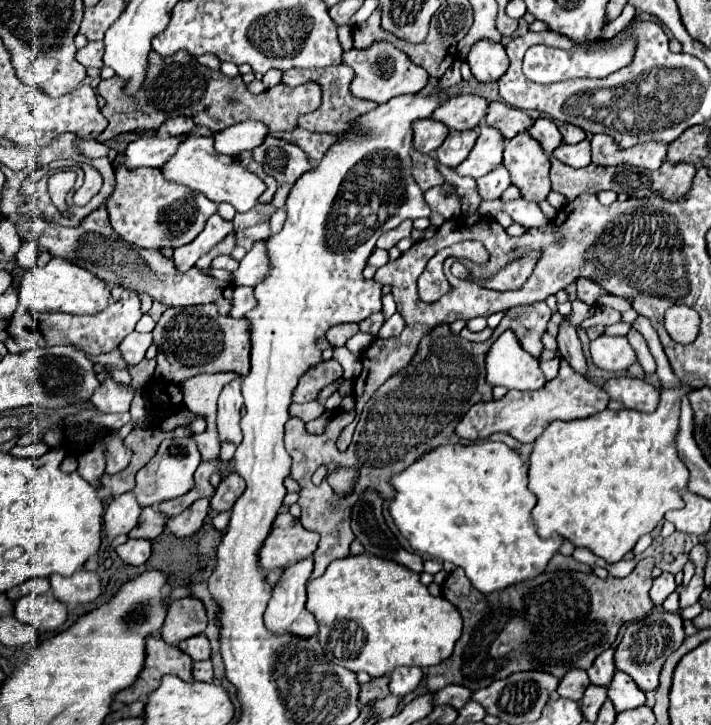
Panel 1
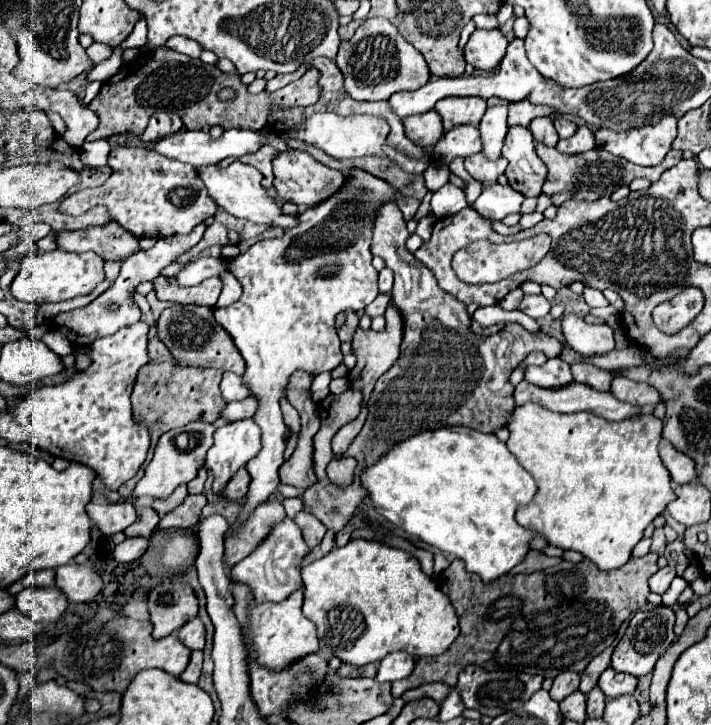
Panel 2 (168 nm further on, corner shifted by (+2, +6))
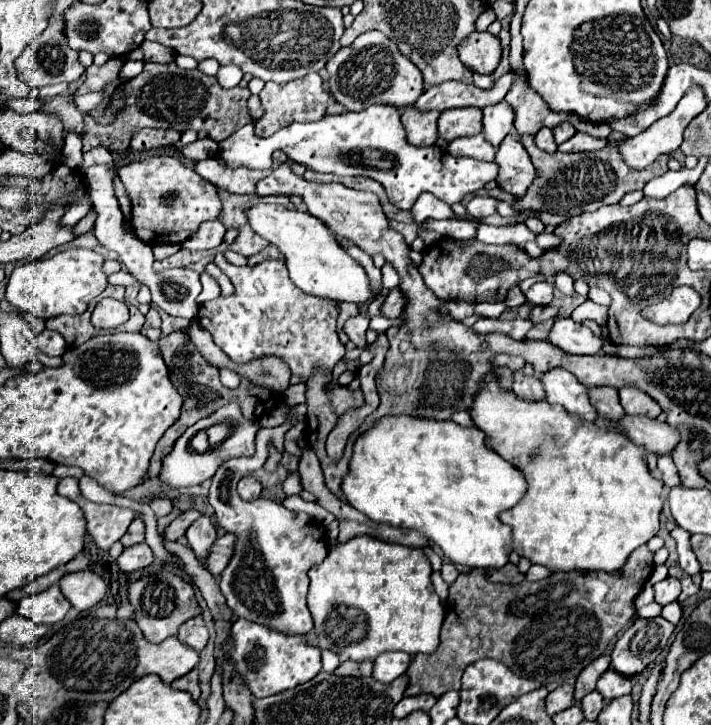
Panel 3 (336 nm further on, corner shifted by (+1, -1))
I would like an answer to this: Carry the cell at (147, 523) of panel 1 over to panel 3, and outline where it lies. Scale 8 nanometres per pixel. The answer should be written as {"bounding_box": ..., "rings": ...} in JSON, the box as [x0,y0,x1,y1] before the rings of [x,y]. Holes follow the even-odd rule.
{"bounding_box":[121,517,145,547],"rings":[[[137,517],[137,519],[133,519],[133,523],[131,523],[129,531],[125,533],[125,537],[121,539],[121,543],[125,547],[131,547],[131,545],[137,545],[137,543],[143,543],[143,541],[145,541],[145,523]]]}

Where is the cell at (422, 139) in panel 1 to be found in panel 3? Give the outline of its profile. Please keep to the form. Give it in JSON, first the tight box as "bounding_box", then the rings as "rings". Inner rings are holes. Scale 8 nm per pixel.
{"bounding_box":[401,107,439,147],"rings":[[[411,107],[401,115],[401,123],[407,133],[407,141],[415,147],[431,147],[437,141],[437,119],[439,111],[419,113]]]}

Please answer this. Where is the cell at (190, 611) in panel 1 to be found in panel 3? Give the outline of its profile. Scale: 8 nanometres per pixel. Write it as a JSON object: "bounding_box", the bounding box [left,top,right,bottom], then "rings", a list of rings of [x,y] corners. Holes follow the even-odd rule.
{"bounding_box":[129,569,201,643],"rings":[[[163,569],[157,575],[143,577],[141,581],[131,583],[129,585],[129,601],[135,607],[135,619],[143,631],[143,635],[151,643],[161,643],[167,637],[177,635],[179,627],[187,619],[201,615],[201,607],[195,599],[193,587],[187,581],[183,581],[177,575],[177,571],[173,571],[173,569]]]}

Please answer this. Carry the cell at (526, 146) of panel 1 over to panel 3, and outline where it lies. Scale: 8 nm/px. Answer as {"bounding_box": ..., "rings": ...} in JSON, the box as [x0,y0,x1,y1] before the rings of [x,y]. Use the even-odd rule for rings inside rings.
{"bounding_box":[495,133,537,197],"rings":[[[509,133],[503,139],[497,149],[495,163],[499,165],[499,187],[507,193],[513,193],[515,197],[523,197],[537,177],[529,153],[525,151],[519,137],[515,137],[515,133]]]}

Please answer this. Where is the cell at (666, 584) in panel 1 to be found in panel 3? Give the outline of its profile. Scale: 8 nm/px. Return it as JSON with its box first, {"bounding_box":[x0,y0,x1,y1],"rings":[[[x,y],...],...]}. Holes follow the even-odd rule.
{"bounding_box":[653,577,681,605],"rings":[[[667,577],[667,579],[659,581],[659,583],[655,583],[653,589],[655,589],[655,601],[661,603],[661,605],[667,605],[667,603],[673,603],[679,597],[681,583],[679,583],[679,579]]]}

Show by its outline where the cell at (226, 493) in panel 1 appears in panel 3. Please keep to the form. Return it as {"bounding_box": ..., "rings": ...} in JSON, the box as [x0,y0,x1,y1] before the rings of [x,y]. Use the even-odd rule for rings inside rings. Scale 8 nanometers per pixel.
{"bounding_box":[237,475,261,501],"rings":[[[247,475],[247,477],[243,477],[243,479],[239,481],[237,491],[239,491],[239,497],[241,497],[243,501],[255,501],[255,499],[259,499],[259,495],[261,495],[261,483],[259,483],[255,477]]]}

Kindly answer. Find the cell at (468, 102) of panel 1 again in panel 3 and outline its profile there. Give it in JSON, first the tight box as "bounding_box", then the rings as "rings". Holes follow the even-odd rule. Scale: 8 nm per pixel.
{"bounding_box":[439,107,481,141],"rings":[[[477,107],[447,109],[439,117],[439,137],[445,141],[477,133],[481,133],[481,109]]]}

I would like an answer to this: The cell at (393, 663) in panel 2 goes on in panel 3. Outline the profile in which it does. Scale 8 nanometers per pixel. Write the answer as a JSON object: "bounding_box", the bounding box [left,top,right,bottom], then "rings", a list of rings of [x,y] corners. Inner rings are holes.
{"bounding_box":[373,651,411,683],"rings":[[[391,651],[391,653],[383,653],[379,659],[375,659],[375,667],[373,667],[373,677],[381,683],[391,683],[397,677],[401,677],[407,667],[409,667],[411,657],[403,651]]]}

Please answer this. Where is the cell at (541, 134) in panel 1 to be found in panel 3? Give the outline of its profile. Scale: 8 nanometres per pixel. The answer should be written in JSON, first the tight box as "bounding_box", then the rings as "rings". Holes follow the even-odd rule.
{"bounding_box":[535,127,557,153],"rings":[[[547,127],[539,129],[539,133],[535,135],[535,143],[537,143],[539,149],[543,149],[543,151],[547,151],[547,153],[555,153],[555,151],[557,151],[557,143],[553,141],[553,133],[551,133],[551,129],[547,129]]]}

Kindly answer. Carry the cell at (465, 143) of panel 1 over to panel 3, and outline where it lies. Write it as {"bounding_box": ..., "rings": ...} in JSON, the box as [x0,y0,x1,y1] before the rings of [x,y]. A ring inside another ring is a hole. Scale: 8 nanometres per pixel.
{"bounding_box":[449,135,495,161],"rings":[[[471,135],[471,137],[459,137],[449,143],[449,153],[451,155],[465,155],[481,161],[493,161],[495,159],[495,147],[485,141],[485,137]]]}

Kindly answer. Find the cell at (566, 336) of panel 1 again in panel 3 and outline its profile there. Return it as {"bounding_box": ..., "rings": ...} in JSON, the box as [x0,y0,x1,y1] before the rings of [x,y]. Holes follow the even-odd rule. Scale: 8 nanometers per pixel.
{"bounding_box":[589,387,625,419],"rings":[[[589,387],[589,401],[595,405],[599,415],[605,415],[609,419],[619,419],[625,413],[615,387]]]}

